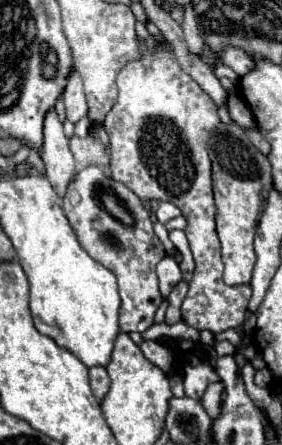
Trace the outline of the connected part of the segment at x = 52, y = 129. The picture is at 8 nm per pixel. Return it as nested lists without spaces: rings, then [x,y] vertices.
[[[55,110],[47,112],[45,118],[45,144],[41,150],[41,158],[45,164],[47,180],[59,196],[65,196],[67,184],[75,176],[73,154],[69,150],[69,142],[63,134],[63,124],[59,122]]]

